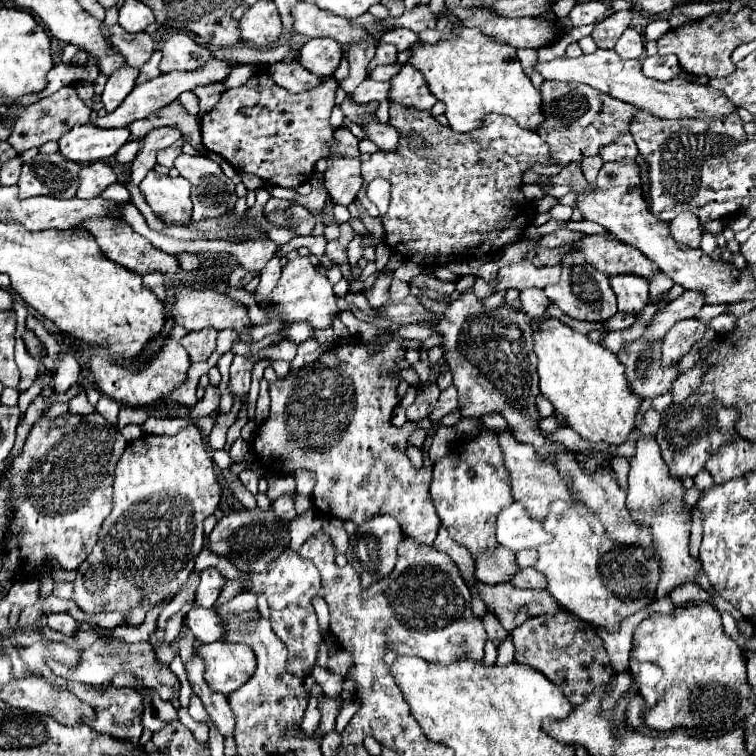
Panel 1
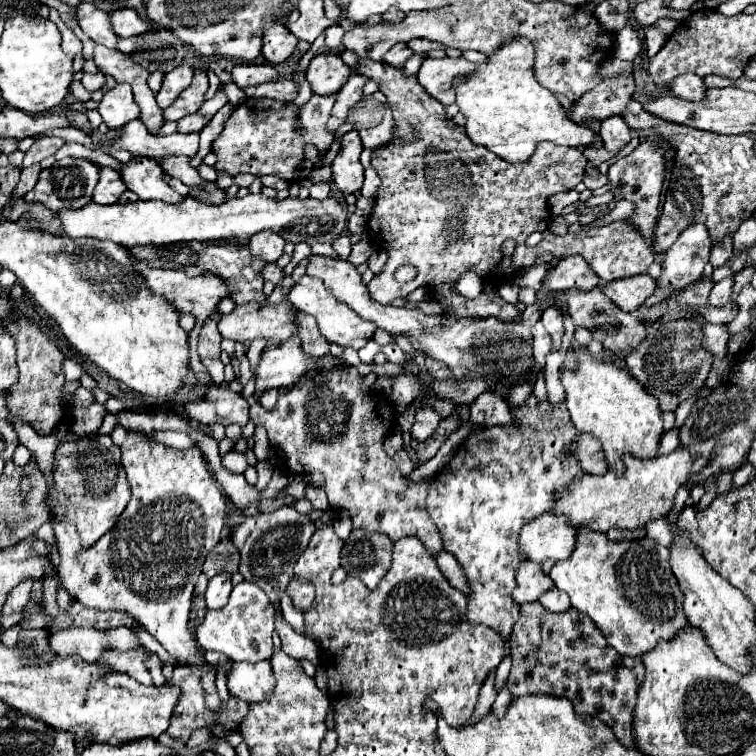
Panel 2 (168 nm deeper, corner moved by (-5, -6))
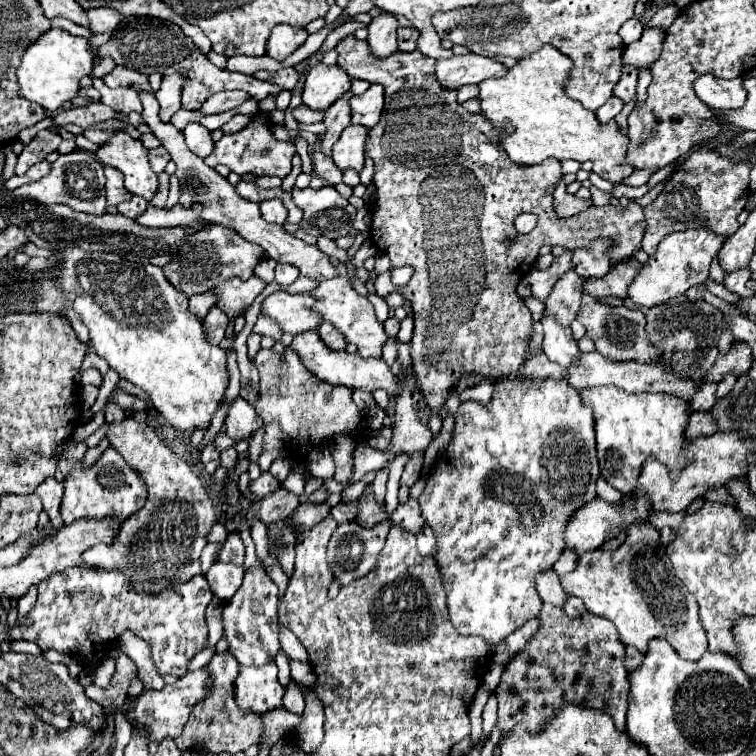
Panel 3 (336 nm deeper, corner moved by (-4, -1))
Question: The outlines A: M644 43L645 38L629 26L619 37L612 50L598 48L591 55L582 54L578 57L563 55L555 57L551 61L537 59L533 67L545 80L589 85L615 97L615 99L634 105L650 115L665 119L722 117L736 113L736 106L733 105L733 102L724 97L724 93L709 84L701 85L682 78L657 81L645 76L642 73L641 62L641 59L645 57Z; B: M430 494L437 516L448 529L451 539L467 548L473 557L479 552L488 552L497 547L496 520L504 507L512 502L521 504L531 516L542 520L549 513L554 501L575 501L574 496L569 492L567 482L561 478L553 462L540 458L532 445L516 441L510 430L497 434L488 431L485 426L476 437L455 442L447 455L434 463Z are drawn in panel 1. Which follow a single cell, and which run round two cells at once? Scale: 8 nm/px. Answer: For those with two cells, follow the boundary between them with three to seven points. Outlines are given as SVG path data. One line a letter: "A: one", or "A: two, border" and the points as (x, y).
A: two, border (612, 50), (623, 58), (640, 60)
B: two, border (498, 434), (496, 439), (502, 453), (503, 466), (508, 473), (511, 496), (514, 501)

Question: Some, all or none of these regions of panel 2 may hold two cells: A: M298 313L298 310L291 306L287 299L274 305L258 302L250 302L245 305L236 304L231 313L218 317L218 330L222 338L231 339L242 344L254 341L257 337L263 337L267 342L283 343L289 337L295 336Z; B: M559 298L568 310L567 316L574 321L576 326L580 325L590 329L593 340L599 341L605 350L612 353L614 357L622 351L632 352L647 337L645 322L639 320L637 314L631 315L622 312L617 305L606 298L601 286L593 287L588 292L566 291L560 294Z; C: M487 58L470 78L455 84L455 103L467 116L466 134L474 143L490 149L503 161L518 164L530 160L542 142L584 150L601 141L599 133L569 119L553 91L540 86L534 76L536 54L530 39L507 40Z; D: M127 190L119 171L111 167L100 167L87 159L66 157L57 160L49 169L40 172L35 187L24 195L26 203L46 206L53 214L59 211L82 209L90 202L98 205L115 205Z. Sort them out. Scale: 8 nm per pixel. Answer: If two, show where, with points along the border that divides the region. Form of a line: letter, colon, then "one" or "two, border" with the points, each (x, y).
A: one
B: one
C: one
D: two, border (101, 167), (92, 193), (93, 201)

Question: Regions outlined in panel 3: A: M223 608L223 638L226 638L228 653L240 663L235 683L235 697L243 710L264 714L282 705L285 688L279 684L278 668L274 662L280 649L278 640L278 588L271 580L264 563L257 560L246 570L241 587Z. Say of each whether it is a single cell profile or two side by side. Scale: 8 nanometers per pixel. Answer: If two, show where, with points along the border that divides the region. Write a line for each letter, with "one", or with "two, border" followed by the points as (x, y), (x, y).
A: two, border (273, 661), (271, 660), (261, 665), (240, 665)

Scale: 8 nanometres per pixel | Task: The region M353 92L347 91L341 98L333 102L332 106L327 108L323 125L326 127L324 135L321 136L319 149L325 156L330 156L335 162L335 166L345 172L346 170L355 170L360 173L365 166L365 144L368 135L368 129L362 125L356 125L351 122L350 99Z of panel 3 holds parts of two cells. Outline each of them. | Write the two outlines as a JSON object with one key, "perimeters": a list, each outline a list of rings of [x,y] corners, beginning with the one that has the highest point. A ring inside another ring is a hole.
{"perimeters":[[[[347,91],[341,98],[333,102],[332,106],[327,108],[323,125],[326,127],[324,135],[321,136],[319,149],[325,156],[330,156],[332,153],[332,146],[341,137],[343,130],[352,124],[350,114],[350,99],[353,92]]],[[[353,123],[343,130],[339,140],[332,146],[330,155],[339,170],[355,170],[358,173],[363,170],[367,135],[368,129],[365,126]]]]}

